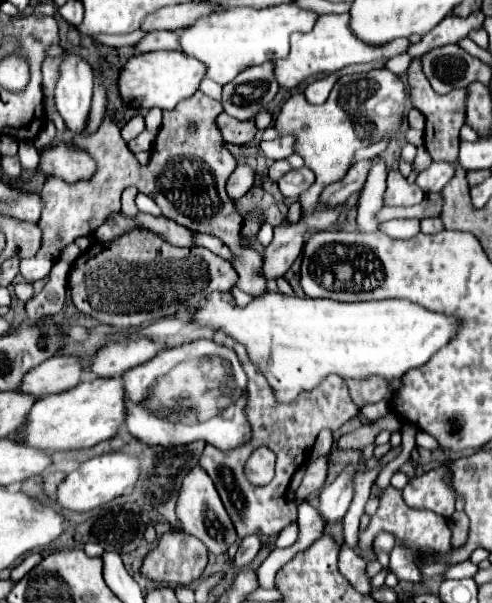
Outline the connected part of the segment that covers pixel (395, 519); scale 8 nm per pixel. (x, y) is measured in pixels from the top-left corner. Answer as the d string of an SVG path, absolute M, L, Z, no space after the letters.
M387 487L381 495L379 501L379 509L377 513L371 517L371 523L367 525L365 531L359 531L359 552L373 551L373 542L378 533L387 531L393 533L399 541L403 541L405 545L409 545L413 551L423 551L423 553L441 553L441 551L449 551L451 549L451 531L447 527L447 521L431 511L417 511L407 507L407 503L401 497L401 491L395 487Z

